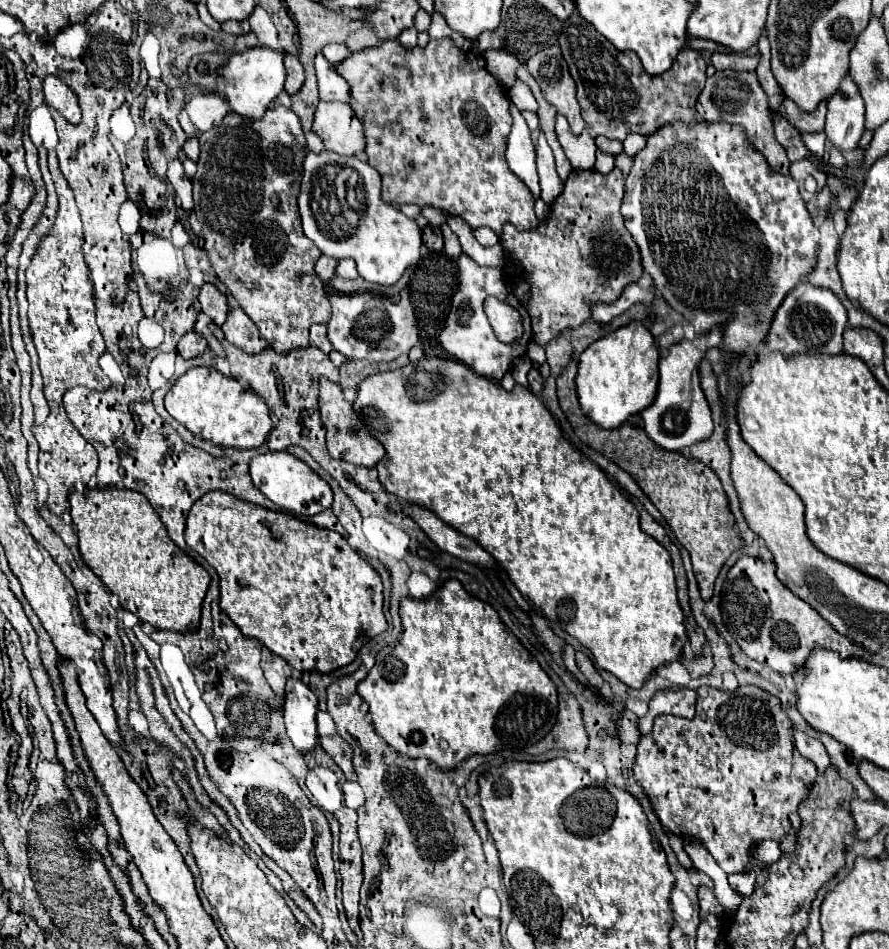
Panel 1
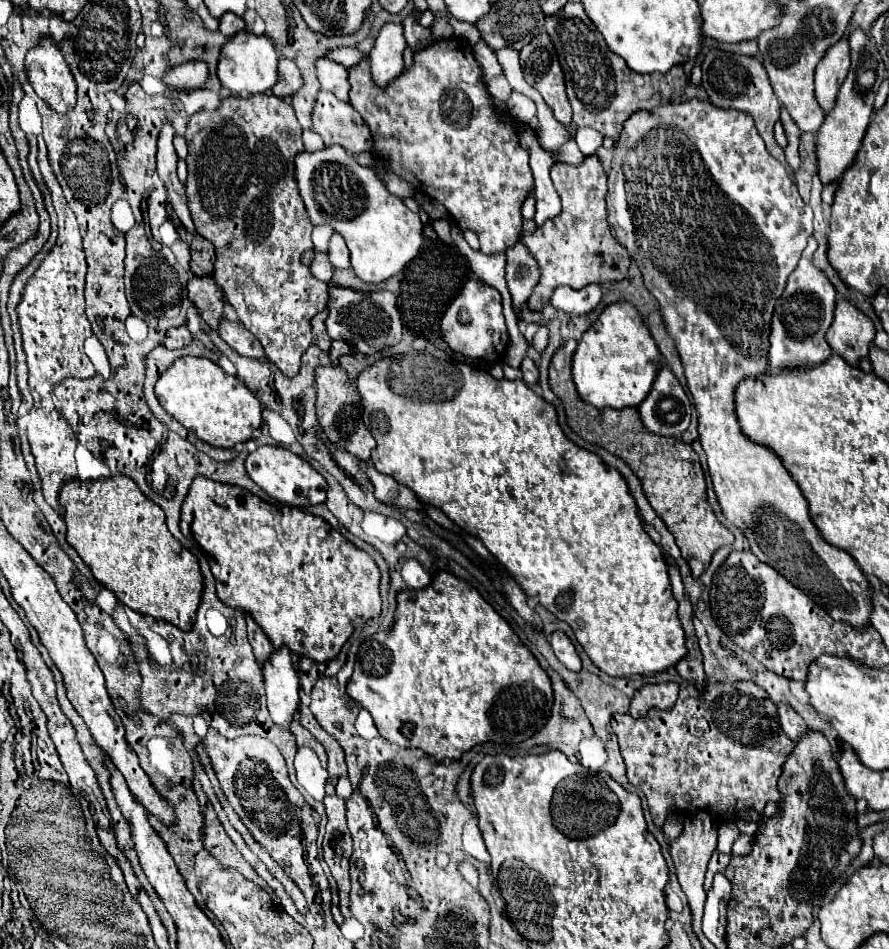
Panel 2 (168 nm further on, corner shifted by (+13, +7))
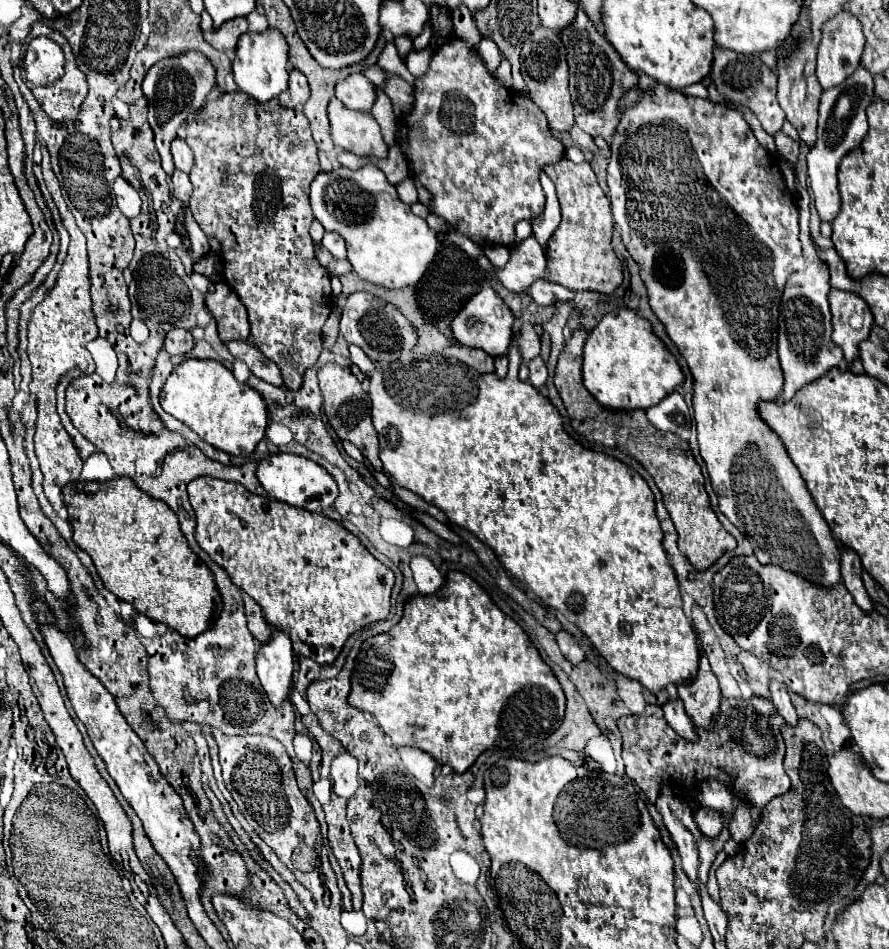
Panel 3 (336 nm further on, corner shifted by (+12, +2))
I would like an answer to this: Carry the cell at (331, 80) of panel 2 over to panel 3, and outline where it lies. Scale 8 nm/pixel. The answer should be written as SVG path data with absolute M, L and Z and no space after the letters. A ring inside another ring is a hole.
M354 74L348 80L338 82L336 98L352 110L370 112L376 102L376 86L362 74Z

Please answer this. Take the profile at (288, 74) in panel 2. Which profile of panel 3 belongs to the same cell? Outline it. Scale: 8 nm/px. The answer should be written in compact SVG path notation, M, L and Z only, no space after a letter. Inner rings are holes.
M292 70L290 72L290 84L288 90L282 92L282 96L278 98L280 104L284 108L298 108L302 104L306 104L306 100L310 98L310 88L308 88L308 80L302 72Z

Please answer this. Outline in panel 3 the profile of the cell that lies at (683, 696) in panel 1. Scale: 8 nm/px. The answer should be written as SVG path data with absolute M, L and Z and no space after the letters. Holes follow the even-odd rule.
M670 700L668 704L662 706L664 710L664 716L668 720L668 724L686 740L698 740L698 734L694 732L694 726L690 722L690 718L686 716L686 710L682 708L682 702L680 700Z

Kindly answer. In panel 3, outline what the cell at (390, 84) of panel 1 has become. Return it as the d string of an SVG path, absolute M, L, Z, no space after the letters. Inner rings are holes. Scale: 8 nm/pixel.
M456 38L432 54L428 72L416 78L414 106L406 124L410 132L404 154L414 176L432 194L430 212L442 216L472 242L480 246L510 246L514 242L516 222L534 220L544 210L546 196L540 186L540 172L544 164L554 164L564 158L564 146L552 136L544 112L514 88L502 86L488 72L478 52L466 46L464 40Z

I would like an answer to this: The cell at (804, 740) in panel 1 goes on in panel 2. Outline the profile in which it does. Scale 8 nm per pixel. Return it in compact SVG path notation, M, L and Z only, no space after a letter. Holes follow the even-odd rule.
M779 705L779 723L781 723L783 733L785 733L793 743L797 743L797 741L807 733L805 721L803 721L791 707Z

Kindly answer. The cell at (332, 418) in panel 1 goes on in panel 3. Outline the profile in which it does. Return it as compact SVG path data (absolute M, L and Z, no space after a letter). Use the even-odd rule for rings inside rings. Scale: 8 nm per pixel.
M326 364L318 372L318 380L320 380L322 398L324 398L324 414L328 416L332 430L338 434L340 440L350 440L354 446L358 446L362 454L372 462L372 466L382 472L380 458L378 458L378 450L380 450L378 432L372 426L368 392L362 390L362 384L356 380L356 376L348 368L342 368L338 364Z

